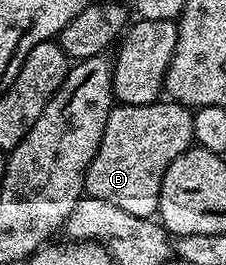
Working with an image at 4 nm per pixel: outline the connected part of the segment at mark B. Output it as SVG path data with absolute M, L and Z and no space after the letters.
M157 101L150 105L116 105L106 121L106 129L102 133L102 141L98 145L98 153L94 153L94 161L90 161L88 172L84 175L84 189L87 198L107 201L117 209L126 213L134 213L134 217L151 219L159 212L160 194L162 193L162 177L166 169L178 156L193 146L194 121L193 112L180 103Z

